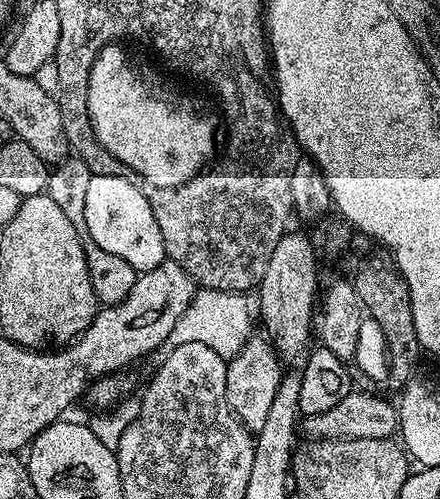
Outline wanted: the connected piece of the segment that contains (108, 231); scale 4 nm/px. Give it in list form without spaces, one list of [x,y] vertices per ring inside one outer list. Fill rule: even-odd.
[[[92,175],[86,200],[87,232],[91,232],[99,248],[123,256],[127,264],[144,272],[166,261],[165,245],[159,224],[155,224],[151,204],[145,199],[144,189],[136,184],[129,178]]]

